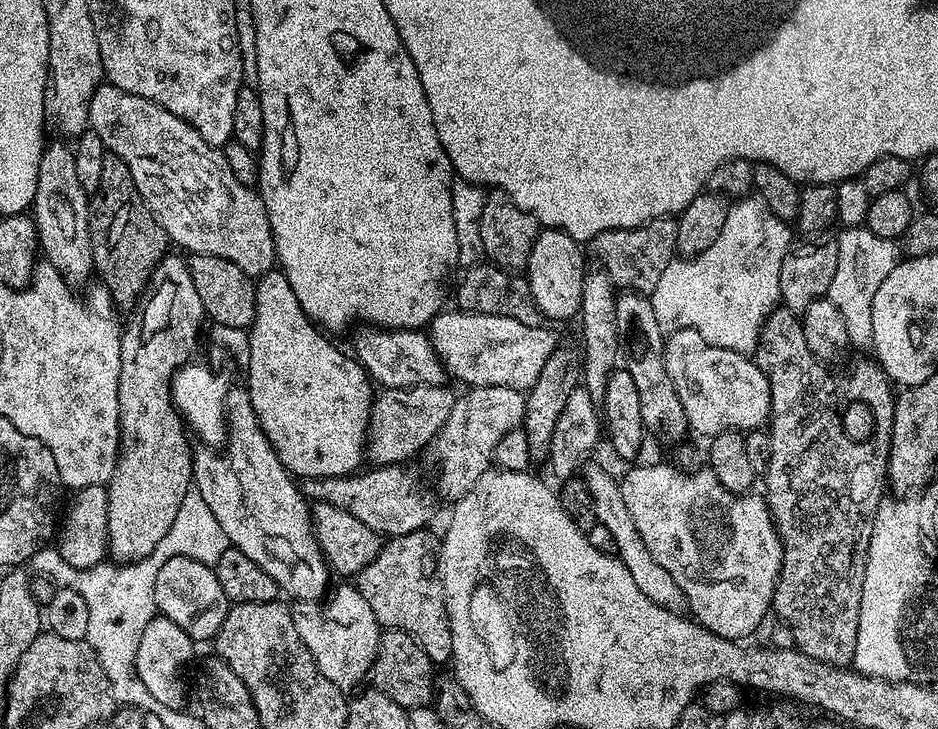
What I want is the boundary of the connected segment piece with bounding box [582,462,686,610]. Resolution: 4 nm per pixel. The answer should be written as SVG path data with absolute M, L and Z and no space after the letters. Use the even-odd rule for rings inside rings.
M594 462L589 463L583 469L582 479L584 485L590 490L590 498L594 502L594 514L596 522L606 526L610 534L614 534L614 546L616 547L616 556L630 570L630 578L634 578L634 583L650 602L658 602L658 606L680 610L685 607L686 601L682 590L678 590L678 582L658 566L658 558L650 554L646 542L642 542L642 534L638 534L638 526L634 526L634 518L630 518L630 510L626 510L626 502L622 498L619 479L611 476L604 468L599 468Z

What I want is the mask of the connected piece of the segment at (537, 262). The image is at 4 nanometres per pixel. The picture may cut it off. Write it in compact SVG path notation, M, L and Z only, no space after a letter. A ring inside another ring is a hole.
M544 228L537 231L532 257L526 269L530 294L545 317L552 320L568 320L580 311L582 300L582 282L586 265L581 241L570 238L560 228Z

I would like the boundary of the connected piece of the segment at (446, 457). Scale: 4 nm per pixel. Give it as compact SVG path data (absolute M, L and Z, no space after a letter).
M510 386L469 387L465 396L456 396L453 410L445 425L438 430L426 452L436 459L440 467L440 492L448 502L460 500L482 478L482 474L493 467L494 453L498 442L508 432L515 432L524 422L525 393Z

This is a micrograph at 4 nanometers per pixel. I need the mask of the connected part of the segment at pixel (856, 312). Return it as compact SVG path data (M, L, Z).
M864 226L844 228L841 233L838 236L838 270L834 270L834 282L830 282L830 290L826 298L834 302L834 306L838 306L842 319L846 321L849 345L853 349L868 350L872 346L874 294L878 294L878 286L882 286L886 274L894 270L902 252L897 241L878 238L878 234L868 231Z

